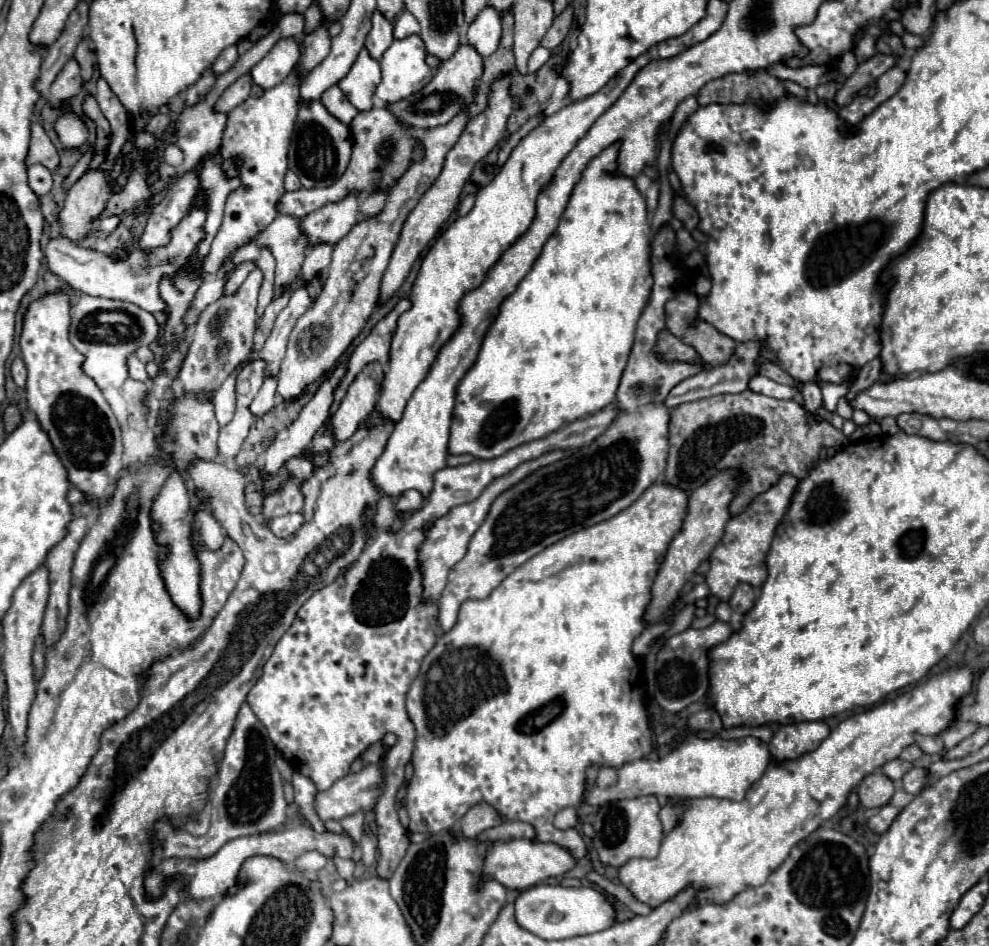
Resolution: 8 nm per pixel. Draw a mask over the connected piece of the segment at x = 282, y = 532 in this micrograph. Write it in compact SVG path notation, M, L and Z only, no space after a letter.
M291 513L291 515L283 515L283 517L273 519L273 521L269 523L269 529L271 529L277 537L289 537L289 535L293 535L303 523L305 523L303 513Z

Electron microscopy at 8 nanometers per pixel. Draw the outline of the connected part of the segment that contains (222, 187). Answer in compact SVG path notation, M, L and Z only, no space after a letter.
M219 151L209 155L203 165L201 165L201 191L207 195L209 207L207 207L207 221L205 221L205 233L207 237L197 245L195 255L191 259L191 263L197 267L199 261L209 253L209 245L211 239L215 237L215 233L221 227L223 221L223 207L225 207L225 199L231 191L235 191L239 187L239 179L227 179L225 173L221 171L221 155Z

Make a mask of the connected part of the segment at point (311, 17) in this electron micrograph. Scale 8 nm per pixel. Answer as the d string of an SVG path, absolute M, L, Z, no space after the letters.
M313 3L313 5L305 11L303 19L307 19L305 33L313 33L313 31L321 25L321 11L319 11L319 5L317 5L317 3Z

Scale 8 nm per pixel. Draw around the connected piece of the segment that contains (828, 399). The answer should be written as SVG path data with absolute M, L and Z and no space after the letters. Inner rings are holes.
M845 381L841 384L834 383L821 383L819 384L823 395L823 401L826 409L830 412L835 412L838 400L846 395L851 381Z

